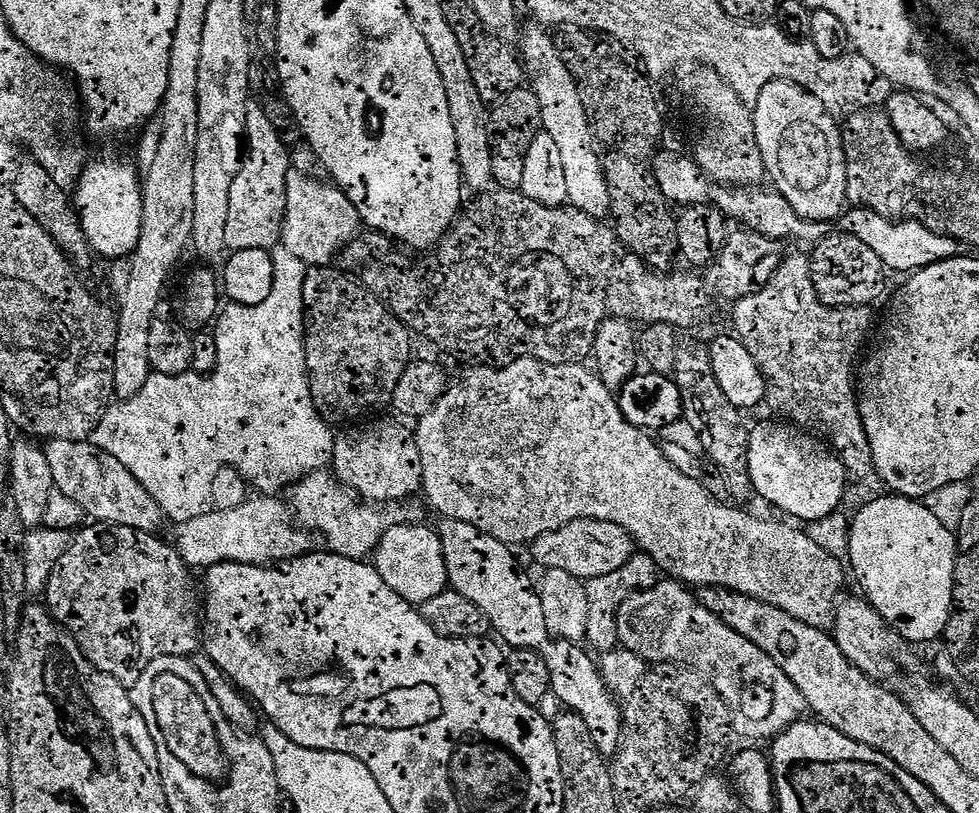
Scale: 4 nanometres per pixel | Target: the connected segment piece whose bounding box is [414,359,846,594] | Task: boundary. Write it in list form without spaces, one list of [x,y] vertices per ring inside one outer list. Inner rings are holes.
[[[522,359],[514,361],[512,365],[504,368],[473,367],[472,372],[461,384],[453,383],[444,397],[435,404],[425,416],[419,417],[414,431],[418,444],[418,451],[422,458],[423,495],[428,495],[428,500],[441,512],[441,517],[458,522],[470,522],[470,526],[478,526],[486,534],[501,540],[503,544],[517,546],[516,544],[531,545],[539,536],[550,534],[562,526],[575,520],[605,520],[614,522],[614,526],[622,526],[628,535],[636,541],[637,549],[643,555],[654,558],[661,573],[685,586],[701,588],[729,588],[732,592],[746,594],[748,588],[784,588],[784,584],[796,584],[796,588],[804,588],[804,584],[829,584],[836,588],[836,584],[845,587],[846,568],[841,561],[835,560],[818,543],[811,540],[807,531],[799,530],[791,523],[779,524],[779,519],[762,521],[750,518],[743,507],[733,506],[731,503],[719,504],[703,487],[701,481],[686,478],[677,467],[666,460],[661,445],[657,443],[647,431],[635,428],[623,417],[619,399],[607,388],[605,381],[592,368],[565,367],[550,365],[542,360]],[[522,370],[532,370],[530,378],[522,378]]]

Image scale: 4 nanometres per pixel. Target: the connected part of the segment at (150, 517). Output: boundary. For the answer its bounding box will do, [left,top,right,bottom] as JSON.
[45,440,166,533]

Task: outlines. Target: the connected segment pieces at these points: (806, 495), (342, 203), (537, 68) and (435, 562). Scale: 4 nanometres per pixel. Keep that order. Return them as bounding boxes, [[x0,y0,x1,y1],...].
[[748,420,850,522],[282,171,362,268],[518,22,611,219],[374,524,448,608]]

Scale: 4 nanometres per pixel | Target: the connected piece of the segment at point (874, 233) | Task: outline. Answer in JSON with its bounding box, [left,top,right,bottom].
[839,207,962,274]

